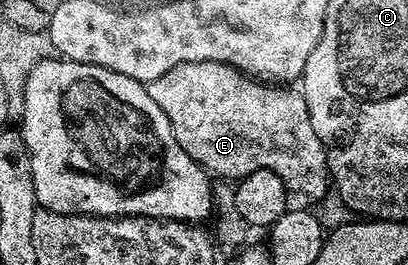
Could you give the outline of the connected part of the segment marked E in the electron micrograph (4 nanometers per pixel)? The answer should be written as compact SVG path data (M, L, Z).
M213 60L182 62L166 70L162 78L147 81L146 87L150 98L154 98L166 118L170 118L176 144L182 146L182 150L190 154L190 158L213 177L236 182L255 168L265 168L274 170L274 174L282 178L289 193L296 195L297 192L308 200L320 200L330 192L324 143L318 138L318 134L314 134L314 126L310 126L310 114L299 91L291 92L288 89L291 87L261 82L228 64Z

